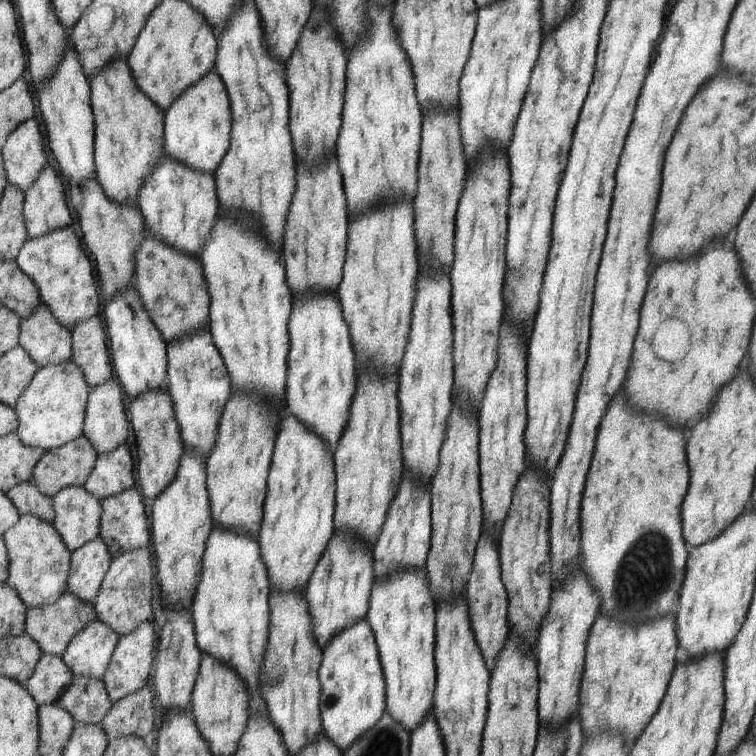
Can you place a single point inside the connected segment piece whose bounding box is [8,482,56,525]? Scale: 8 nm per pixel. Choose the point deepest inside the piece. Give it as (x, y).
(29, 500)

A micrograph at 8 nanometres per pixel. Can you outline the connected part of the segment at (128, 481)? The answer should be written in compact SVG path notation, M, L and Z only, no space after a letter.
M125 443L117 450L99 455L95 468L85 483L85 488L103 502L109 497L137 487L137 484L135 460Z

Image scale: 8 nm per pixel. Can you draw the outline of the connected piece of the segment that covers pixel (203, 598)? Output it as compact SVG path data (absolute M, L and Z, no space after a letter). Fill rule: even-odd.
M215 525L207 541L206 553L202 564L202 577L195 600L191 608L194 614L195 630L198 645L203 653L213 655L222 663L235 668L250 688L250 720L254 715L268 714L268 704L260 691L259 675L266 657L267 645L270 640L271 609L270 576L268 566L263 562L262 550L257 540L237 535L220 525Z

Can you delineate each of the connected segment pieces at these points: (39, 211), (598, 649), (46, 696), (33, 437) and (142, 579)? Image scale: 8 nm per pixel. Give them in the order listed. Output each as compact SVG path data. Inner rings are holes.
M47 166L29 190L24 192L24 217L30 238L41 238L73 224L59 174Z
M599 614L587 641L586 668L578 708L586 740L601 730L609 730L611 733L622 733L627 743L636 742L651 722L651 716L658 712L662 698L667 693L675 662L680 657L678 650L674 614L667 614L665 618L655 619L643 625L621 624L609 616Z
M44 653L25 687L42 707L57 703L72 685L74 675L61 657Z
M73 360L40 368L15 407L20 424L16 430L19 438L27 446L47 452L82 437L90 398L89 391L90 386L84 372Z
M149 548L127 551L114 557L94 602L98 619L107 623L119 636L133 634L144 622L153 620L153 556Z

